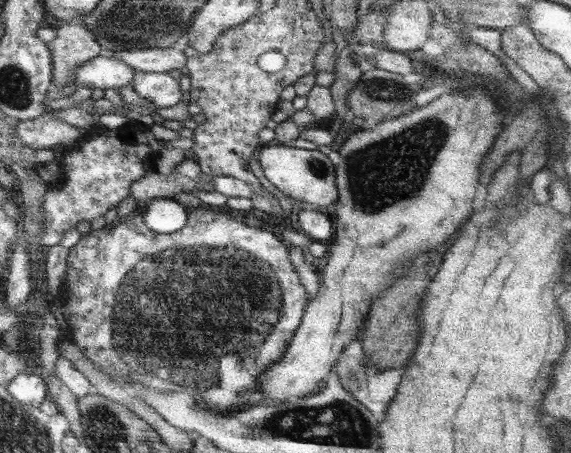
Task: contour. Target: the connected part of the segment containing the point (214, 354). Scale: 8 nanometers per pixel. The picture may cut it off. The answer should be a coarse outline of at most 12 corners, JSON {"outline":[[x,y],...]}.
{"outline":[[136,210],[69,250],[111,378],[241,411],[309,293],[236,213]]}

